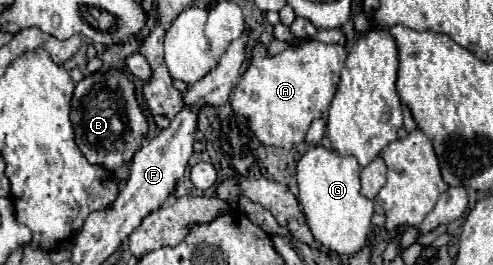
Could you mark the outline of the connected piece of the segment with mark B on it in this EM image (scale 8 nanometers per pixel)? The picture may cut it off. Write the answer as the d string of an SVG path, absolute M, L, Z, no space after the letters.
M99 69L97 73L87 73L75 85L71 99L71 121L77 147L87 161L101 165L111 173L133 159L149 131L149 119L137 101L135 85L131 83L129 73L119 69Z

